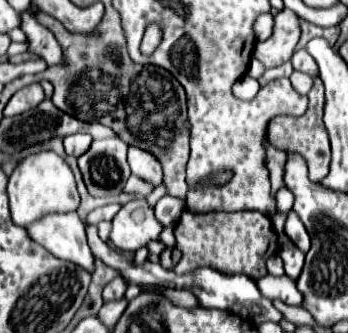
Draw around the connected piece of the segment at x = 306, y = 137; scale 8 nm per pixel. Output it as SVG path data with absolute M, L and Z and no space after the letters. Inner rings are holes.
M319 77L313 79L313 86L309 91L309 109L301 117L275 117L271 119L267 127L269 141L283 149L283 151L299 151L307 165L309 165L309 179L311 181L321 181L329 173L329 163L331 163L331 147L329 147L329 135L322 119L325 104L324 85Z

